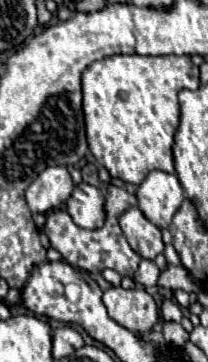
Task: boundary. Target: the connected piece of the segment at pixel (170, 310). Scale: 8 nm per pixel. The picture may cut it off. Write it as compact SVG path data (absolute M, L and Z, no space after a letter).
M165 300L161 304L161 314L163 314L163 320L173 320L173 322L181 322L181 318L183 318L179 304L173 300Z

